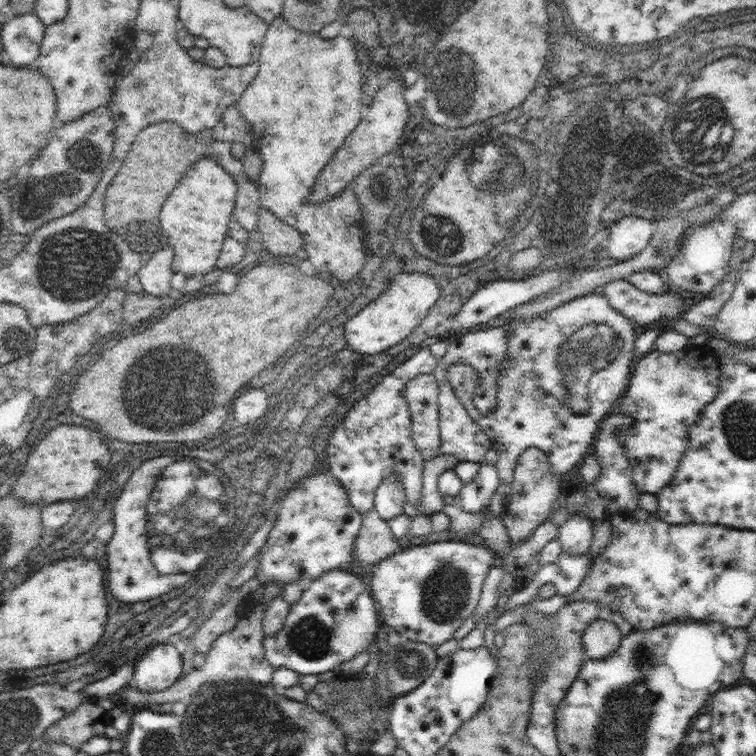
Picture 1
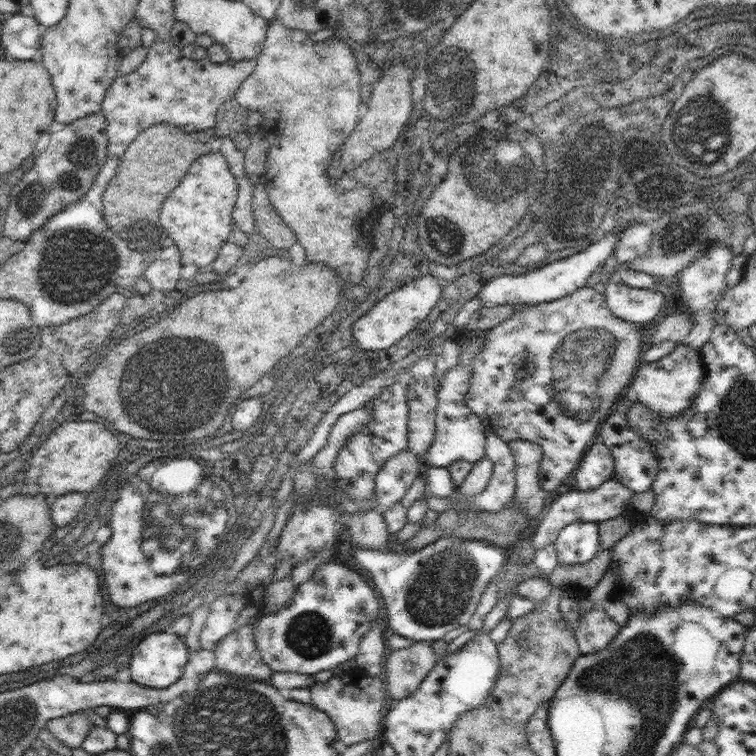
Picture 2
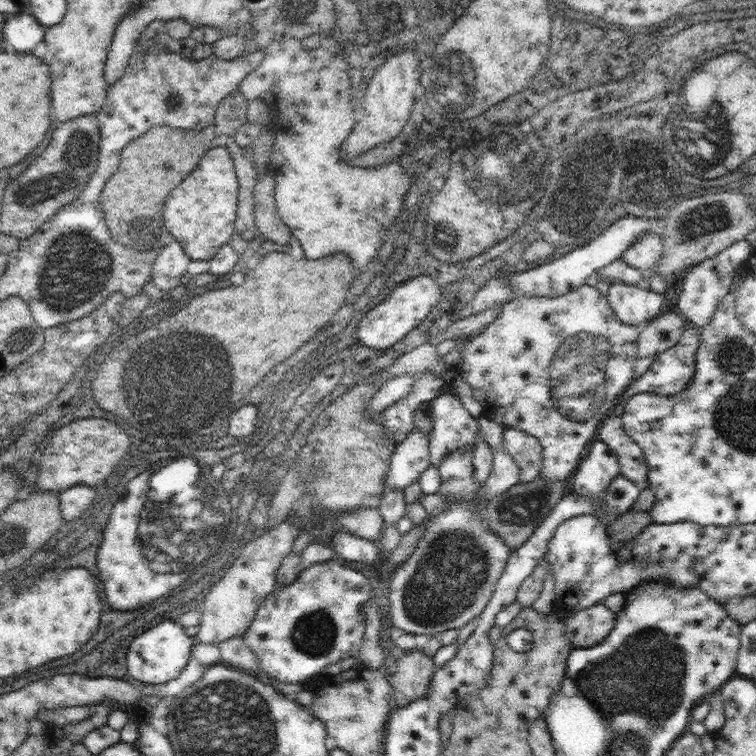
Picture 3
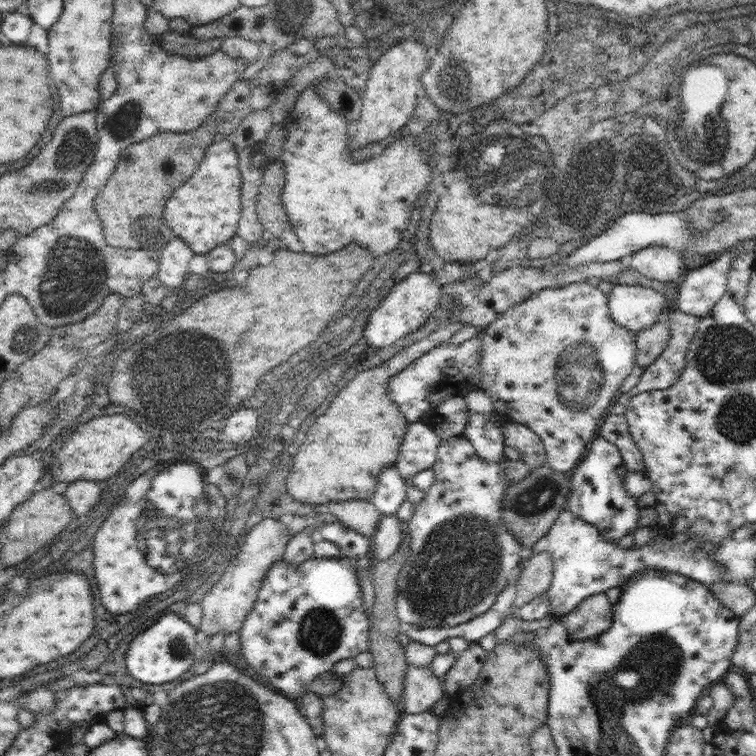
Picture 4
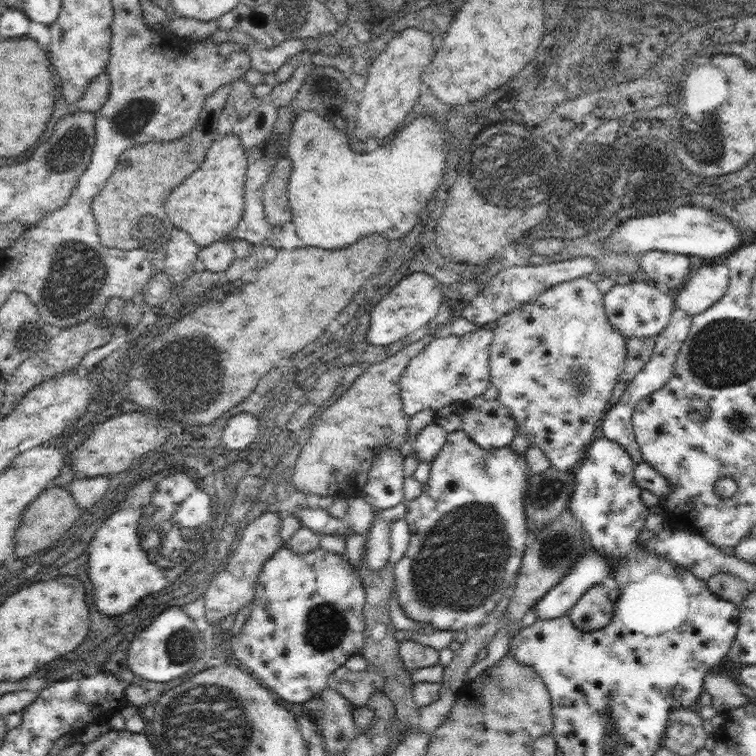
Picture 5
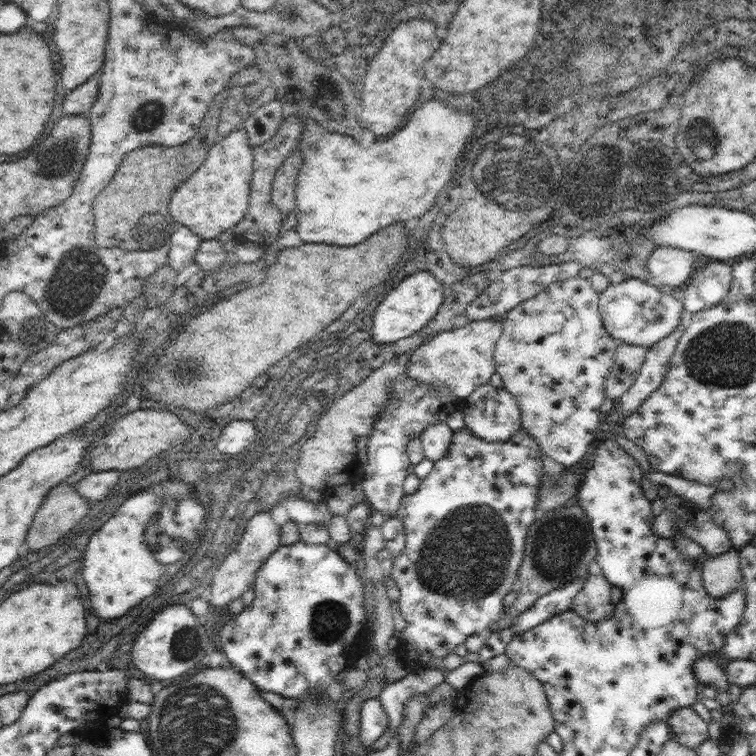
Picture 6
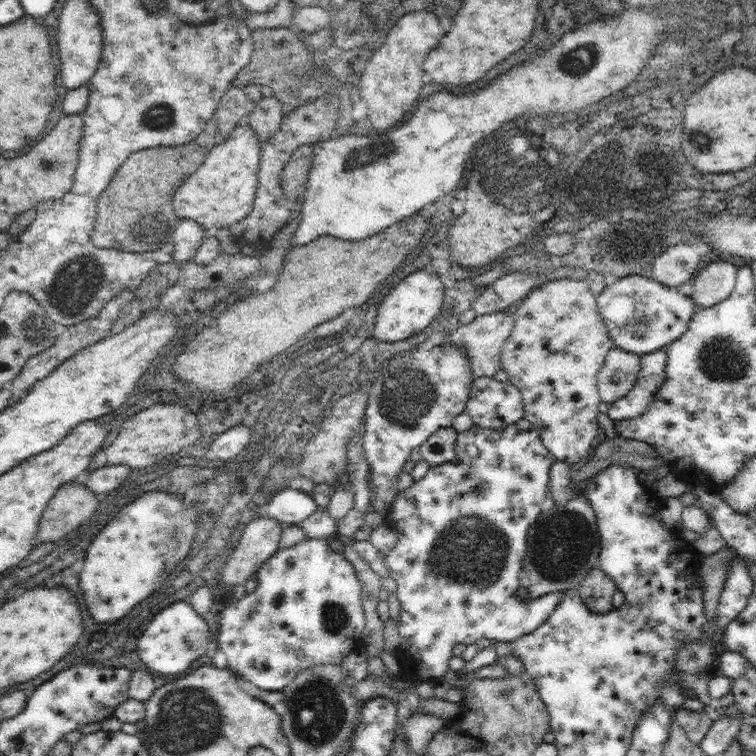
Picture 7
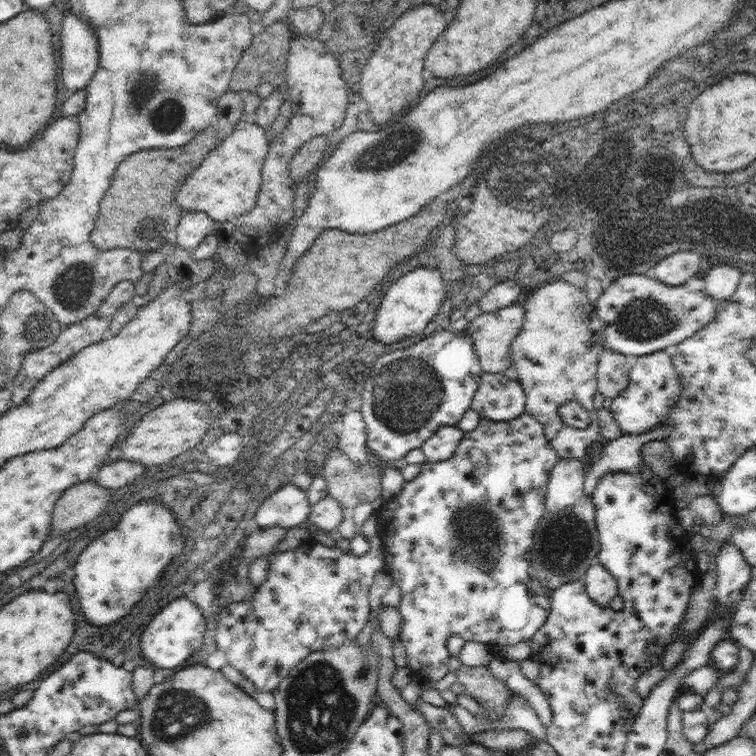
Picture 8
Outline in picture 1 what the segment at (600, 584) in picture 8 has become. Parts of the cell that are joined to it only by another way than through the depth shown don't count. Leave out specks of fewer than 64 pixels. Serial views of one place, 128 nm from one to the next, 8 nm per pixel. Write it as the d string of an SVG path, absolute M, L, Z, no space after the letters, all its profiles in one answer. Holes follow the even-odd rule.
M597 618L582 633L584 655L594 660L606 659L616 653L622 637L620 629L612 621Z

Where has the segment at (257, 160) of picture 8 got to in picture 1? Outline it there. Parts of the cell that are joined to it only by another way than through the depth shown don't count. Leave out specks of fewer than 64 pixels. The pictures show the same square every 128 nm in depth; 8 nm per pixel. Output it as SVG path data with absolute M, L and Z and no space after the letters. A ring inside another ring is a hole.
M206 155L186 169L184 177L164 202L160 212L162 230L166 232L169 246L174 252L174 273L182 272L186 277L192 277L216 269L227 238L228 223L233 219L236 196L235 180L216 159Z

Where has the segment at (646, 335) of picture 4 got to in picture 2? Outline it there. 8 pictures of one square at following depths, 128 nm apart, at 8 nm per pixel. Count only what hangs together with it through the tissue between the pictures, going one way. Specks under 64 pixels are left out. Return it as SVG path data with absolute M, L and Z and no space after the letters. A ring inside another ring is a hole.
M685 313L666 315L665 318L658 320L658 327L648 334L651 344L645 344L643 341L644 350L651 349L664 341L682 342L684 337L692 331L693 322L691 317Z

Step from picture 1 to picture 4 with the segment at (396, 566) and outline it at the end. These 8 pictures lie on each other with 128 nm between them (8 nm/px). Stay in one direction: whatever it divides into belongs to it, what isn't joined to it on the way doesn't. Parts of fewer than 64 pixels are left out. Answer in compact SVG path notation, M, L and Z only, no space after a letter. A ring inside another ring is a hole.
M454 436L448 438L438 445L437 448L437 459L432 467L434 472L434 482L431 489L425 493L425 497L422 502L414 504L415 511L413 512L412 518L407 521L408 533L411 538L410 552L407 553L405 563L403 564L402 570L400 571L397 580L397 599L395 602L395 609L398 618L402 622L408 624L416 624L416 626L438 628L441 626L458 626L463 622L472 620L479 614L484 614L494 604L498 593L500 593L506 586L506 578L510 576L510 572L515 566L520 566L524 560L520 558L519 551L521 550L521 544L515 536L507 529L504 524L502 514L502 503L504 500L505 490L510 485L509 480L506 479L506 467L509 459L505 456L498 462L486 462L482 460L472 443L464 436ZM340 521L325 523L316 529L315 535L336 543L341 555L350 560L355 556L359 559L368 554L368 537Z

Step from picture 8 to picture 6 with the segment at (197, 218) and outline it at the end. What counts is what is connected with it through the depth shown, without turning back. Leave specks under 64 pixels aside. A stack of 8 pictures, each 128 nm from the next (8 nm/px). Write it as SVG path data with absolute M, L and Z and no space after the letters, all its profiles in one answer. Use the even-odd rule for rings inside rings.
M180 225L170 236L167 264L177 274L184 268L195 263L195 254L202 243L202 239L194 234L187 226Z

